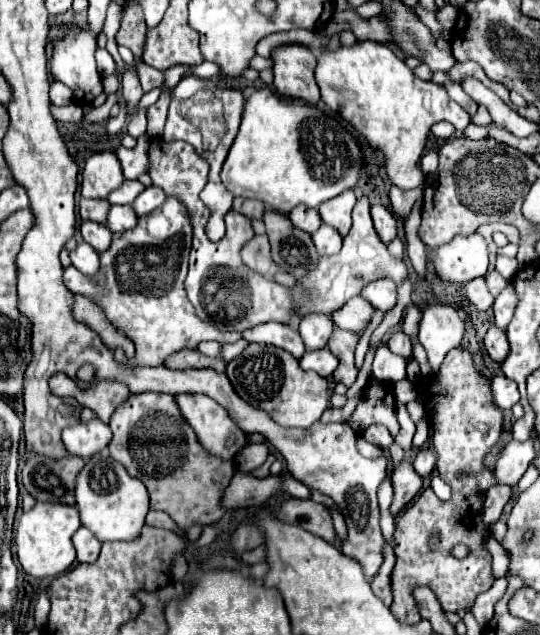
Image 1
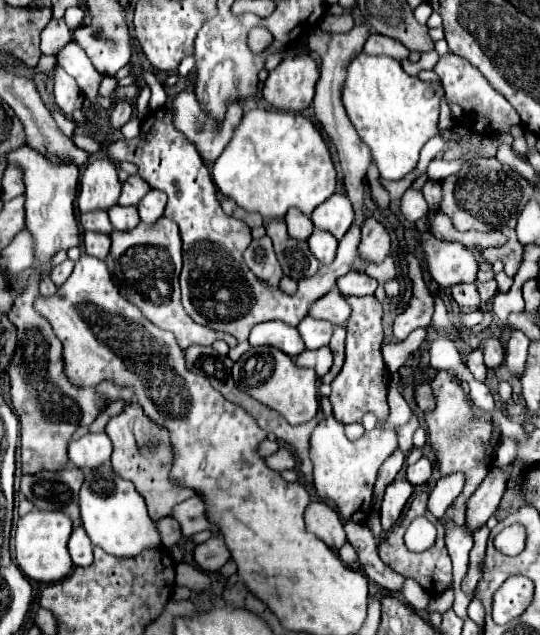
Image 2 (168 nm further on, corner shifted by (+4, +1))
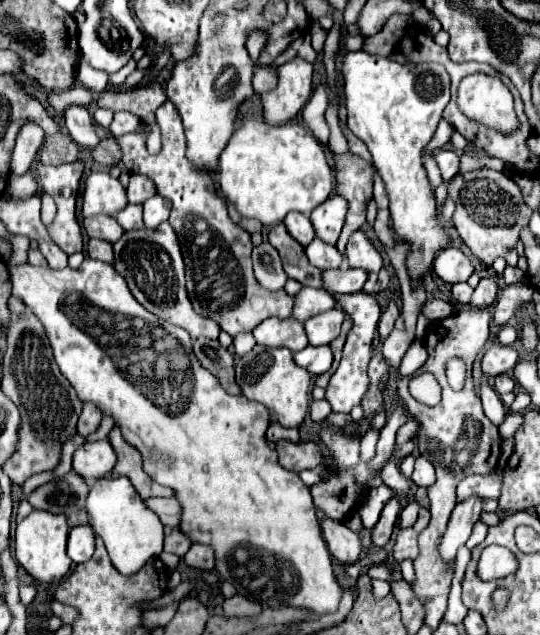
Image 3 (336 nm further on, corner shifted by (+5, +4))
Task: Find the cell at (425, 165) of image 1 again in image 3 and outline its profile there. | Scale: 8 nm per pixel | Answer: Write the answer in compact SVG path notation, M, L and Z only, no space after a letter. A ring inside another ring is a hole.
M440 150L436 154L436 162L438 162L438 168L442 172L442 178L448 182L460 168L460 154L456 154L452 150Z

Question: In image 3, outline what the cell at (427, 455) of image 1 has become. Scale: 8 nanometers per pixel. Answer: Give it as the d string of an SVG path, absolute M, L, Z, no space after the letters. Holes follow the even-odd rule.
M418 456L416 458L416 466L414 466L414 472L412 472L412 482L416 484L416 486L424 486L424 488L428 488L428 486L432 486L434 484L434 466L432 466L432 462L428 462L424 456Z

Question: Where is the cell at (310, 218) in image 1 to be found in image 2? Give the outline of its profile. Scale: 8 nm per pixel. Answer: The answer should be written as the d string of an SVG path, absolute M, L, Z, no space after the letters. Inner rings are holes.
M289 209L285 215L285 223L289 227L289 235L293 235L293 239L301 239L307 241L309 235L313 233L313 221L309 215L297 211L297 209Z

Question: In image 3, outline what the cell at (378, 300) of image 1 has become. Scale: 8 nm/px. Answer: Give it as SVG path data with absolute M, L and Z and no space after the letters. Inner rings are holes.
M336 268L336 270L324 272L326 290L336 294L360 292L366 278L368 278L368 272L364 272L362 268Z

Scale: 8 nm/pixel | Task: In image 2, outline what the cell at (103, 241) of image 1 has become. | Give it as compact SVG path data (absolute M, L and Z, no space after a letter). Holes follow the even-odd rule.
M87 231L87 233L83 235L83 243L85 243L87 255L97 257L97 259L105 259L107 253L109 253L109 247L111 247L109 235L93 233L93 231Z

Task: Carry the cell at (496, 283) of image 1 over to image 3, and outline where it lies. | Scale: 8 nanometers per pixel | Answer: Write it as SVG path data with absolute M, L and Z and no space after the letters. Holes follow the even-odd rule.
M482 278L472 294L472 306L476 308L492 306L496 300L496 292L498 292L498 284L492 278Z

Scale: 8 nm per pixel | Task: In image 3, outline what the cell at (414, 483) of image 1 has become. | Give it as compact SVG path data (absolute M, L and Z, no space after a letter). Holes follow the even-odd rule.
M394 494L394 496L386 502L386 506L384 506L384 510L382 510L382 514L380 514L378 524L372 528L372 544L374 544L374 546L378 546L378 548L386 546L386 542L390 540L390 536L392 536L392 532L394 532L394 528L396 528L400 510L402 510L402 506L400 506L400 496Z

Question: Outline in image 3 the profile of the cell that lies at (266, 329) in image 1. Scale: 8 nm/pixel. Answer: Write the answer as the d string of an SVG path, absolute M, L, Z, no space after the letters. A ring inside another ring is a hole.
M268 318L260 322L252 334L256 342L264 346L284 346L292 352L298 352L308 346L308 338L302 328L302 322L294 318L286 318L286 320Z

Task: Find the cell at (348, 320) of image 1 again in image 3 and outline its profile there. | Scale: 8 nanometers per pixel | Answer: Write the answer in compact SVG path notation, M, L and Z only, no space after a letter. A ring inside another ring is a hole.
M304 286L296 296L294 296L296 304L294 304L294 318L304 322L320 312L332 310L336 308L336 300L326 292L326 290L316 290L316 288L308 288Z

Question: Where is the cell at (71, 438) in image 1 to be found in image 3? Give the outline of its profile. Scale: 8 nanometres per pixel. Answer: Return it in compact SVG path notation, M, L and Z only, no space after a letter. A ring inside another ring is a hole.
M108 440L84 442L74 452L74 470L86 480L98 480L106 476L116 464L116 454Z

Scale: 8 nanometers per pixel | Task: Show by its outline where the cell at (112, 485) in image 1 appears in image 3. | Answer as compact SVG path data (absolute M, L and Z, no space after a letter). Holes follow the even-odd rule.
M104 476L96 480L86 498L86 514L90 526L94 528L94 534L104 540L110 560L120 574L136 574L146 564L146 560L160 556L164 526L160 524L160 518L144 504L144 500L132 488L128 478Z

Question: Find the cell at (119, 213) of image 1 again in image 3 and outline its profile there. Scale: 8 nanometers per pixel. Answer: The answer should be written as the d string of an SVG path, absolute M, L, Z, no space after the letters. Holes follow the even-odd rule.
M128 204L114 218L116 218L116 222L124 230L140 230L140 228L144 228L144 222L142 222L142 206L140 204Z

